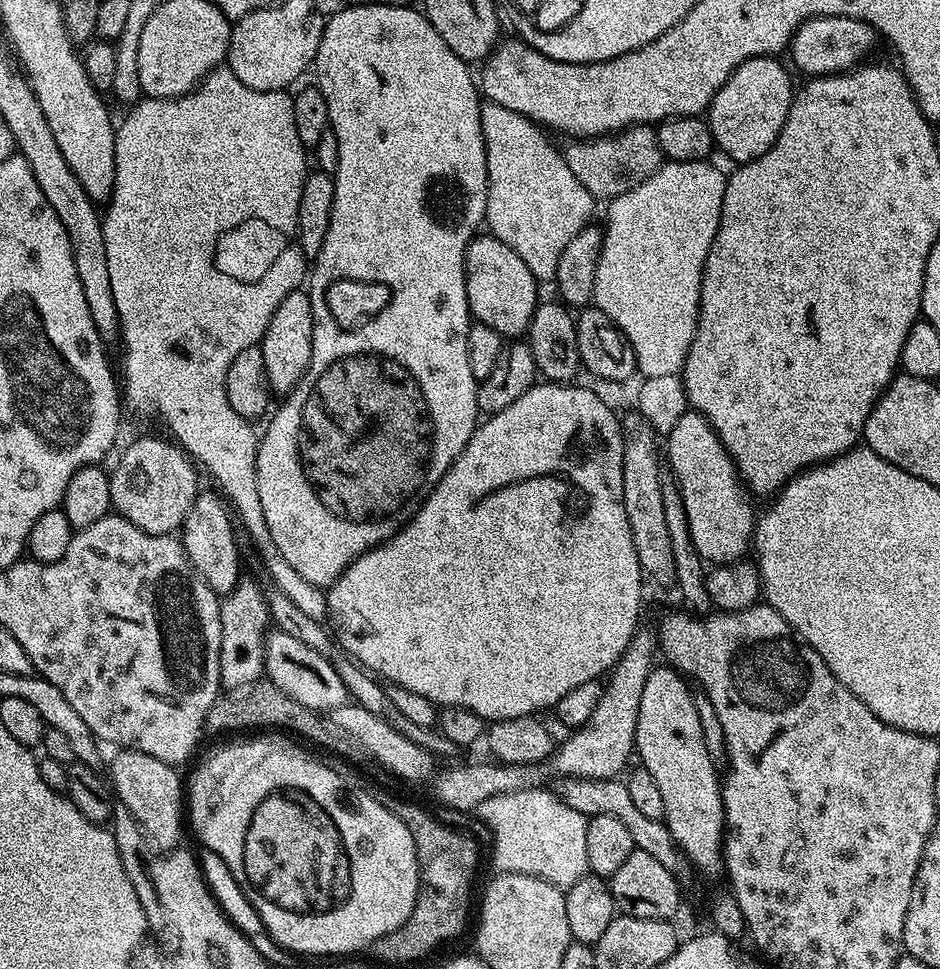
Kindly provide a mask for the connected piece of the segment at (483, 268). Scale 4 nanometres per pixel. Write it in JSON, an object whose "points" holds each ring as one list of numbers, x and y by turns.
{"points":[[491,234,476,235,464,255,464,277,468,310,475,323,490,326,502,338,520,338,527,333,538,303,538,281,506,242]]}

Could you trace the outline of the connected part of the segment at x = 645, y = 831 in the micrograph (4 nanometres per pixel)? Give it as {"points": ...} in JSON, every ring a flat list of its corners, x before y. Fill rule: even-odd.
{"points":[[563,777,558,781,560,782,557,786,554,786,554,791,560,797,560,800,565,801,572,809,587,817,597,816,598,814,610,814,612,817,618,817,630,829,631,840,637,851,653,855,673,874,681,874,680,872,687,870,687,860,684,853,674,842,668,825,664,821,650,819,639,813,634,802,631,801,630,790,623,779,617,777,606,779]]}

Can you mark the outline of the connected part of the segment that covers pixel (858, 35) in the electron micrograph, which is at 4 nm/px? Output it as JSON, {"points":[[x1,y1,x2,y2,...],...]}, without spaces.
{"points":[[813,16,792,35,790,53,797,70,805,72,805,77,834,76,855,69,875,40,878,40,876,29,855,16]]}

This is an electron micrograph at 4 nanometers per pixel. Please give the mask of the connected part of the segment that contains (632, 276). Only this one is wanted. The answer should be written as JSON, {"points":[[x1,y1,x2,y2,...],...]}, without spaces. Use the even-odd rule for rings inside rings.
{"points":[[668,160,654,175,613,196,607,205,608,225,602,228,604,245,592,298,595,307,602,309,617,324,632,344,641,377,674,376,684,367,688,348,696,336,700,318,700,279,704,277,704,263,720,225,725,183,725,173,720,173,708,160]]}

